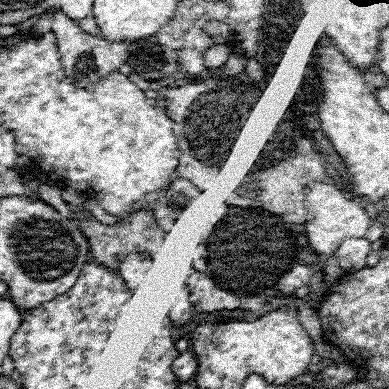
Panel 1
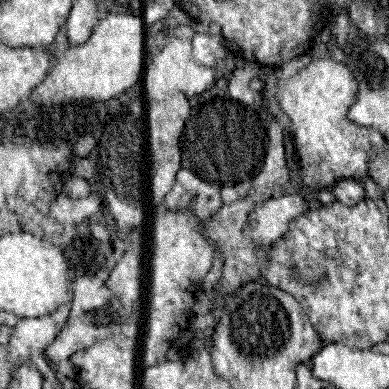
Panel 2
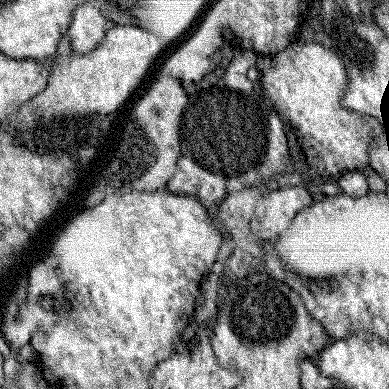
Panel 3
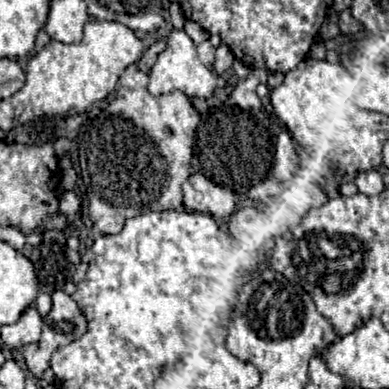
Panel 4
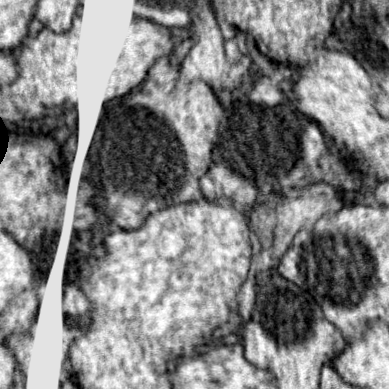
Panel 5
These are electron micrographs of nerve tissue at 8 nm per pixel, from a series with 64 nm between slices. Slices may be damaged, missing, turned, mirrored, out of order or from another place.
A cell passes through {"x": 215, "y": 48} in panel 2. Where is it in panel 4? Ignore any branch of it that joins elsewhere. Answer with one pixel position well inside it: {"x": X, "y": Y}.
{"x": 206, "y": 52}

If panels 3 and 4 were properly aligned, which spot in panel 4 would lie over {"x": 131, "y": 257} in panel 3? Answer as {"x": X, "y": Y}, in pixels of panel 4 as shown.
{"x": 150, "y": 280}

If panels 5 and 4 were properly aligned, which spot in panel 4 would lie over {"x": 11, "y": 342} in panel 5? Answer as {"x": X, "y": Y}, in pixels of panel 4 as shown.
{"x": 20, "y": 351}

